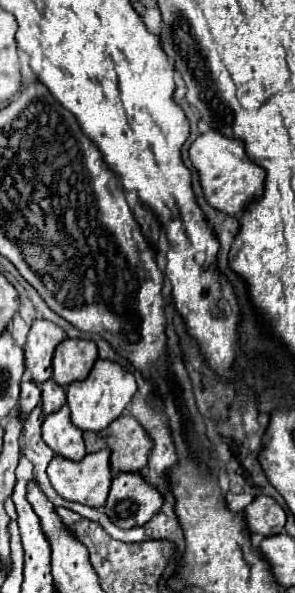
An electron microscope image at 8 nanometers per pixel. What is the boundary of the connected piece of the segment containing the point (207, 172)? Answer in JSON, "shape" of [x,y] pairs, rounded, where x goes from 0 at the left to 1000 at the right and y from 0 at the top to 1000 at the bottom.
{"shape":[[[705,221],[651,241],[644,268],[678,292],[692,332],[725,352],[753,352],[773,363],[807,366],[834,356],[847,342],[875,339],[895,325],[902,288],[841,268],[841,261],[827,258],[827,241],[814,234],[759,231],[739,221]]]}

